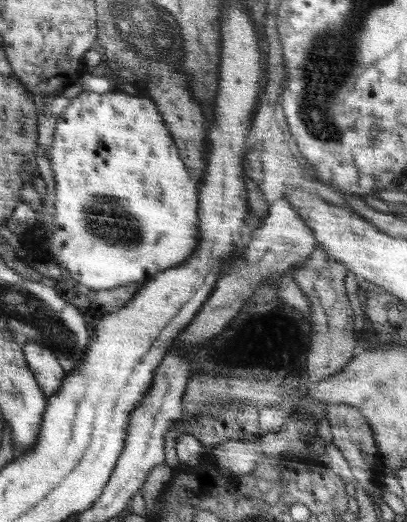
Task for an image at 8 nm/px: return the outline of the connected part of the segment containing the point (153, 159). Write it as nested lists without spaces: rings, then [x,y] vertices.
[[[115,87],[107,94],[98,94],[89,90],[76,89],[70,95],[71,104],[61,112],[57,118],[53,142],[51,142],[50,165],[53,171],[53,180],[55,181],[55,212],[53,214],[52,231],[45,229],[43,222],[43,207],[38,212],[37,222],[31,232],[25,232],[21,236],[32,252],[32,256],[38,259],[45,259],[53,262],[60,268],[67,268],[71,276],[87,288],[93,290],[109,290],[117,286],[125,286],[131,282],[149,281],[158,273],[165,272],[167,269],[173,269],[177,265],[185,264],[189,258],[195,254],[201,235],[200,228],[200,210],[199,210],[199,186],[196,180],[193,180],[187,172],[186,163],[181,158],[181,152],[178,151],[177,144],[174,143],[174,137],[170,134],[169,127],[158,112],[158,108],[148,96],[131,96],[124,92],[122,87]]]

